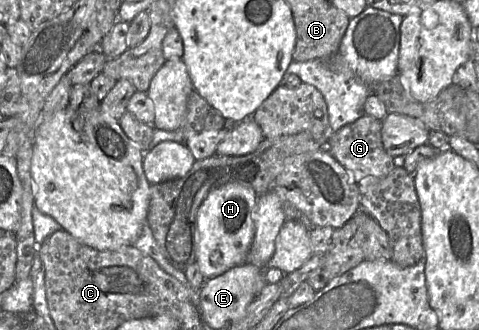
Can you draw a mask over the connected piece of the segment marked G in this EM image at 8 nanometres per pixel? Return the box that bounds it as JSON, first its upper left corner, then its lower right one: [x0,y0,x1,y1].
[325,115,395,182]

